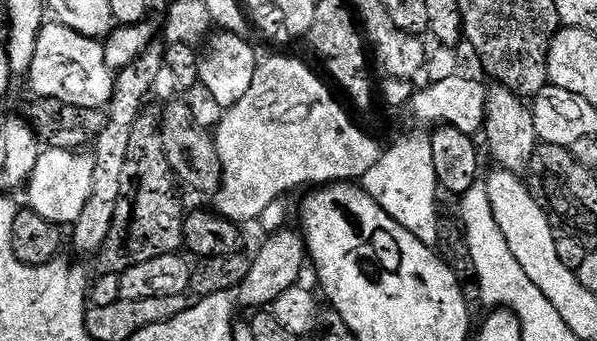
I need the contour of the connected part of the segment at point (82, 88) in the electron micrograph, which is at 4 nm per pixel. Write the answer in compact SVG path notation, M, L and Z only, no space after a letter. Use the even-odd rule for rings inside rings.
M50 20L39 31L39 43L35 43L35 59L27 74L29 85L36 96L47 99L63 99L86 111L104 110L112 99L115 73L105 58L105 46L98 38L84 37L79 31Z

